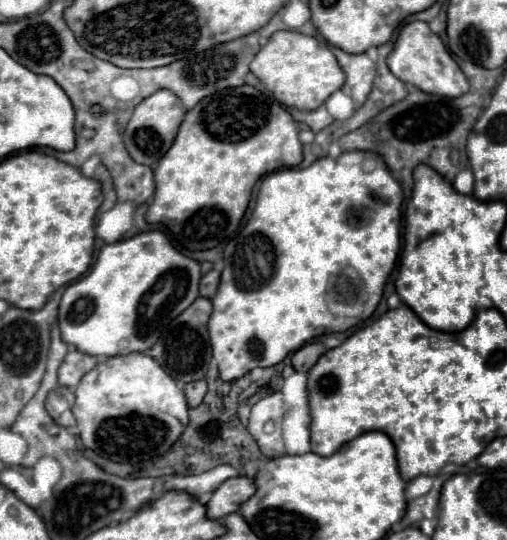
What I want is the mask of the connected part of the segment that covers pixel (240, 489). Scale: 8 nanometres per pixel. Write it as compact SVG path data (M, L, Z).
M238 476L226 480L208 500L208 518L212 520L222 520L224 516L238 512L240 504L246 502L250 496L256 492L256 482L254 478L248 476Z

